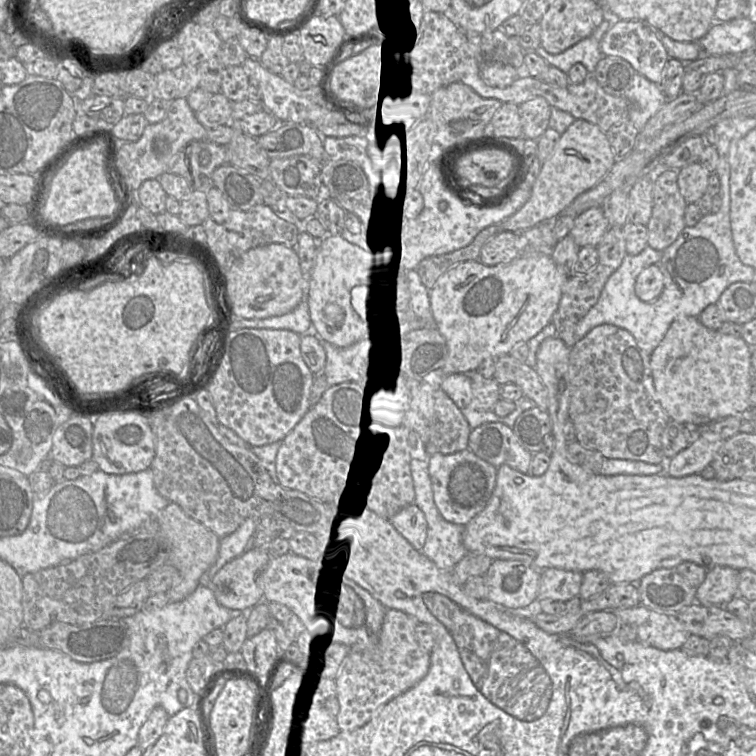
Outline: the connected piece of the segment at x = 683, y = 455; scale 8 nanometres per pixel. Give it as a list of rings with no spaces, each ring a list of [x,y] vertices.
[[[702,430],[689,446],[670,459],[667,474],[672,477],[699,474],[711,464],[723,441],[718,435]]]

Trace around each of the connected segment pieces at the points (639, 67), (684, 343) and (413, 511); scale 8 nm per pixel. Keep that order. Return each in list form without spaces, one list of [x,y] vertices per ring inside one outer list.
[[[615,21],[600,41],[603,57],[619,57],[634,68],[636,73],[646,77],[653,83],[661,84],[664,69],[669,59],[667,52],[650,27],[640,21]]]
[[[697,317],[675,319],[650,355],[656,395],[671,420],[705,427],[728,416],[745,415],[752,407],[752,351],[741,336],[710,330]]]
[[[414,503],[403,507],[390,521],[395,529],[416,549],[421,551],[427,537],[427,520]]]

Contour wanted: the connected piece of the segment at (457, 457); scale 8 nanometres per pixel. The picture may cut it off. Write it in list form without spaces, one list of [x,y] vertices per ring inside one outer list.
[[[470,449],[450,454],[432,454],[428,470],[434,502],[440,514],[446,521],[464,526],[486,506],[497,478],[497,468]]]

